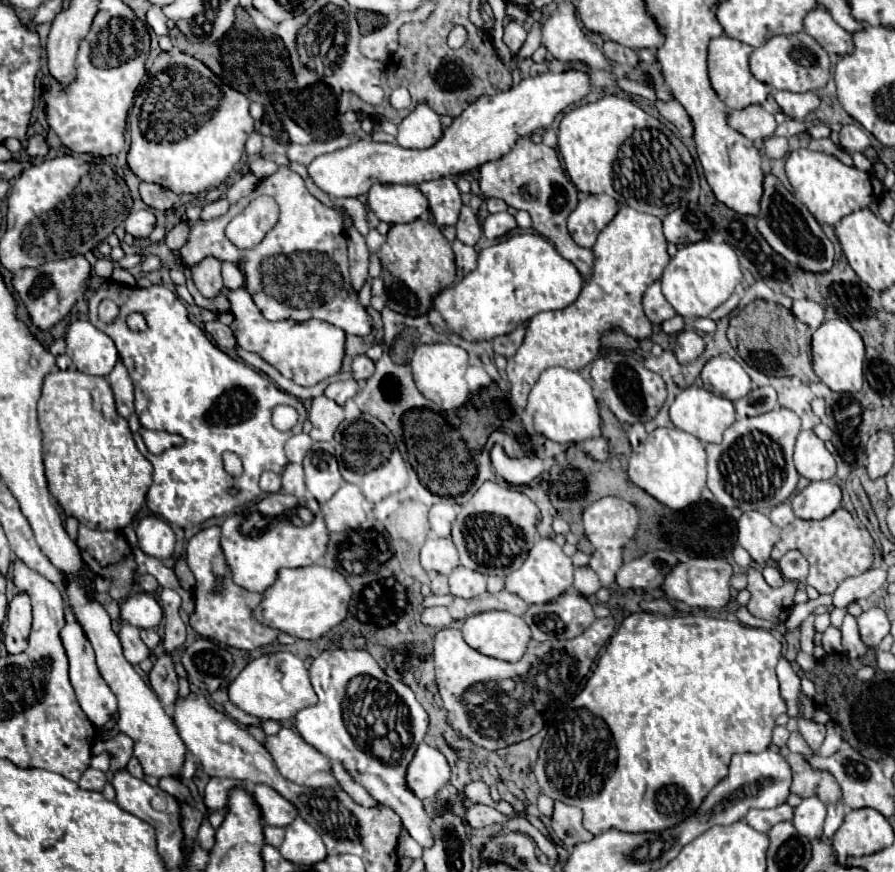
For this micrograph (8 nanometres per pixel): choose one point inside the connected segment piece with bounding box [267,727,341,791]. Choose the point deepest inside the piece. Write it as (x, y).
(296, 759)

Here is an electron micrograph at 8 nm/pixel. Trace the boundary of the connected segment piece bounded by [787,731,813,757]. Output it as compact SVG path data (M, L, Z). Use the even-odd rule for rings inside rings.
M799 731L791 733L791 737L789 737L789 741L787 741L787 747L789 747L791 753L801 753L801 755L805 755L805 757L811 757L811 755L813 755L813 751L809 749L809 745L805 743L805 739L801 737Z

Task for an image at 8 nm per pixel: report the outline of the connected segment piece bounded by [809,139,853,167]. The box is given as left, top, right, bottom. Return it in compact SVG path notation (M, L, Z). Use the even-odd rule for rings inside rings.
M811 139L809 149L821 151L821 153L827 153L827 155L833 155L833 157L837 157L841 163L853 167L853 159L849 157L849 153L845 153L845 151L843 151L839 145L835 145L831 139Z

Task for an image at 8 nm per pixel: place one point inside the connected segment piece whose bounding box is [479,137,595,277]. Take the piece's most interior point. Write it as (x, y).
(530, 177)

